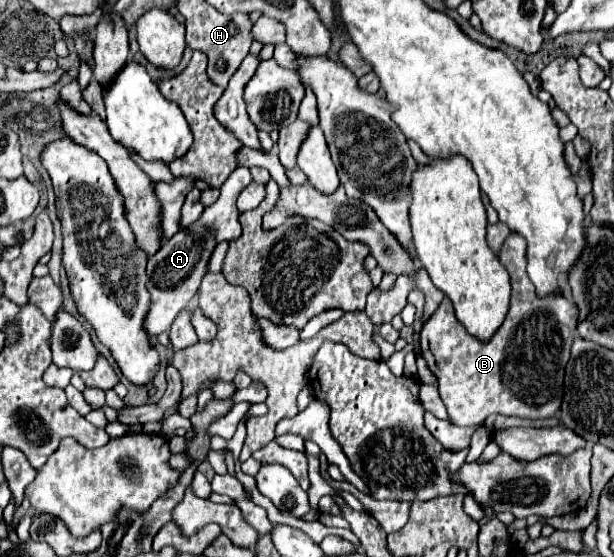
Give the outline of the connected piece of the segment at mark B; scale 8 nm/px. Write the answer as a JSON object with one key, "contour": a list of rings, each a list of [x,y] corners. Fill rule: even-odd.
{"contour":[[[510,233],[504,241],[500,263],[510,273],[512,303],[504,325],[490,343],[482,343],[464,331],[448,297],[420,331],[422,357],[438,377],[440,397],[458,427],[478,427],[492,413],[546,419],[560,411],[564,367],[570,359],[578,309],[564,295],[536,297],[526,273],[526,243],[518,233]]]}

